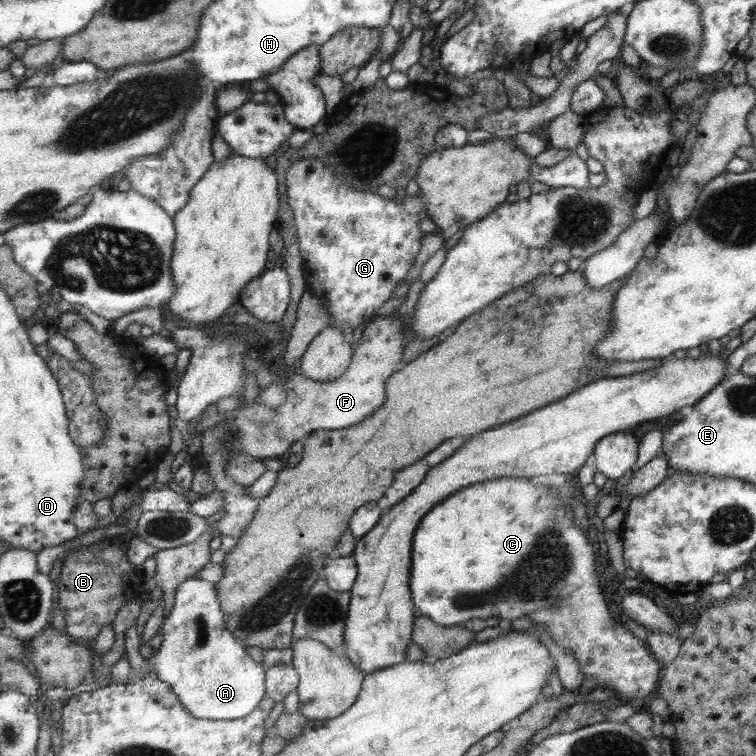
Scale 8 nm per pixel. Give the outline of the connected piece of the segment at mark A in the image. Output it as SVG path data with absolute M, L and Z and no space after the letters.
M196 574L181 583L174 593L173 608L163 619L161 640L155 652L147 658L150 674L168 683L176 698L183 704L189 715L213 721L236 720L248 717L265 698L264 676L266 668L256 663L245 653L245 646L235 643L235 637L224 624L220 600L216 594L215 582L199 580Z

